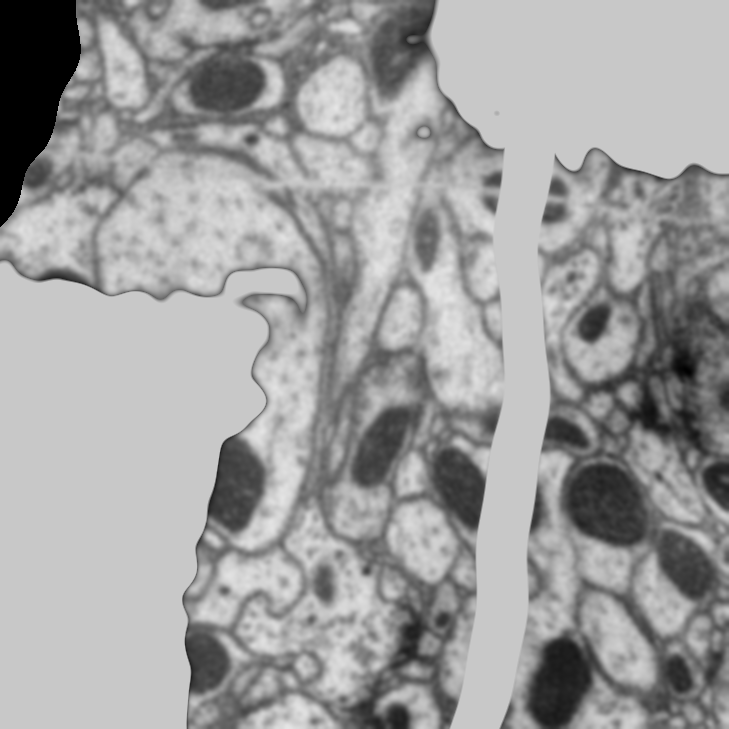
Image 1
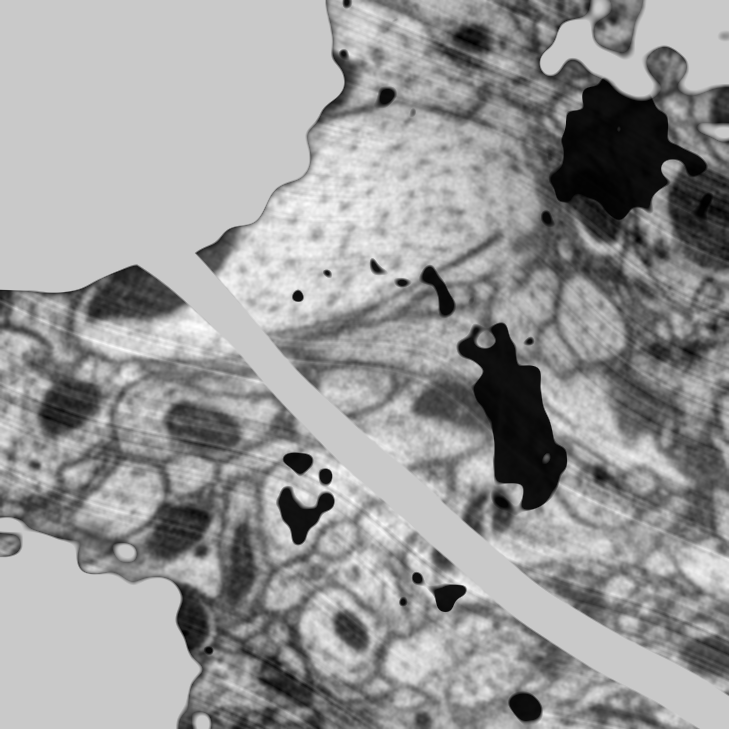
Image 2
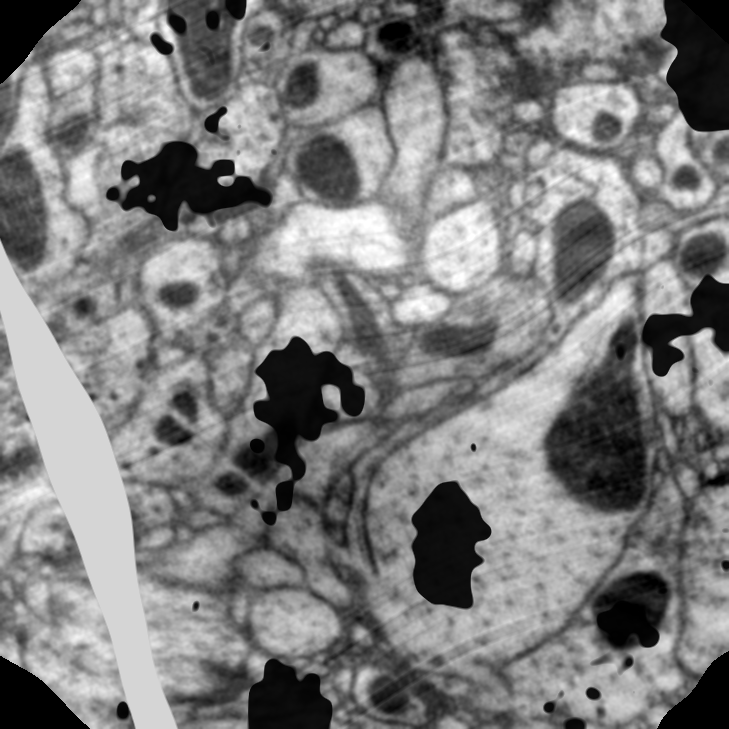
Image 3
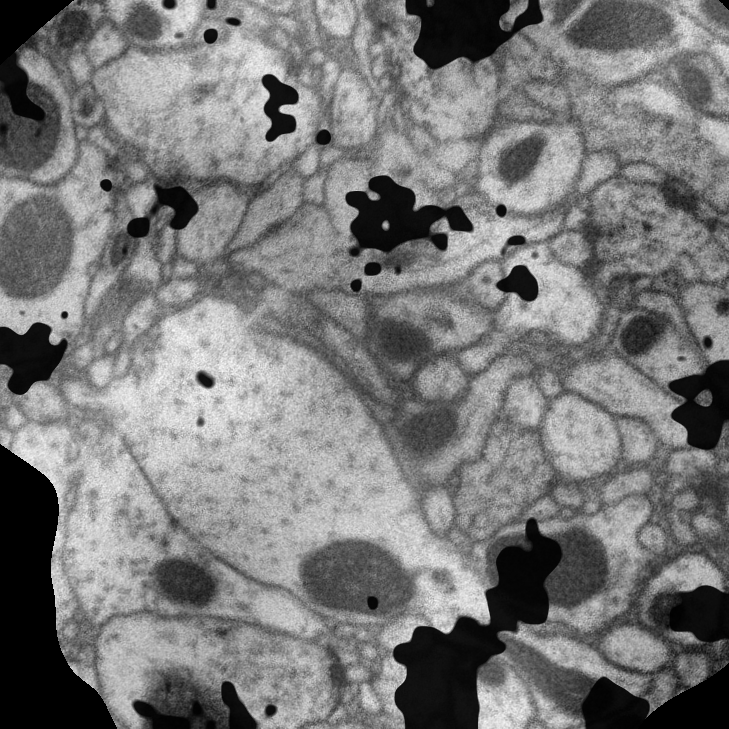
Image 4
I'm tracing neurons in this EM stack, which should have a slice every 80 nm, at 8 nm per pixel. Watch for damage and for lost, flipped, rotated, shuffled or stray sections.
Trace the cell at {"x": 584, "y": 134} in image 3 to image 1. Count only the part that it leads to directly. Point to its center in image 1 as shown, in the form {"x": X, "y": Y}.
{"x": 409, "y": 714}

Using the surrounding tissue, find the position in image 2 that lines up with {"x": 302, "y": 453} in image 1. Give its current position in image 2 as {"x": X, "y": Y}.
{"x": 190, "y": 351}

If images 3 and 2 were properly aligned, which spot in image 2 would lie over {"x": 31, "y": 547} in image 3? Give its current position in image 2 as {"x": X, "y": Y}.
{"x": 620, "y": 504}

